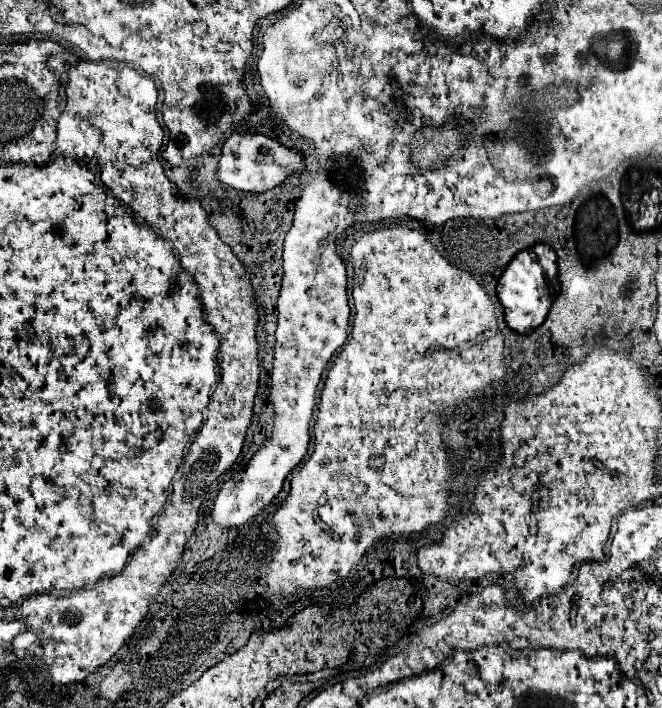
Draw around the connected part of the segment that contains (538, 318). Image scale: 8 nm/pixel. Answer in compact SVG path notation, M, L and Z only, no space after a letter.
M535 244L525 252L519 252L497 284L497 296L505 310L505 322L511 330L519 334L529 334L537 326L543 324L553 300L561 292L561 284L557 280L557 256L547 244Z

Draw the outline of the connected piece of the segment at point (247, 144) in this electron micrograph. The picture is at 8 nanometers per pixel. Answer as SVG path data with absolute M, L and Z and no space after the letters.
M231 134L219 154L217 164L217 180L243 192L265 192L281 184L293 172L303 168L301 154L277 144L275 140L261 134Z

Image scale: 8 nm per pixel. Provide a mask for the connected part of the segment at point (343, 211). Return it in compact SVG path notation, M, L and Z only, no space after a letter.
M311 178L301 190L301 196L295 204L293 226L284 239L283 279L277 312L279 326L275 330L275 350L273 350L273 374L271 374L271 400L275 406L275 426L271 438L263 444L263 448L249 460L249 464L235 474L231 480L223 484L215 498L215 506L211 518L221 528L239 528L247 524L255 514L259 514L283 488L287 474L299 466L309 446L309 422L315 410L315 394L321 374L329 362L329 358L337 352L337 348L347 340L347 324L349 324L349 306L347 306L347 272L343 260L335 254L335 238L351 226L353 220L353 198L358 191L347 192L329 178Z

